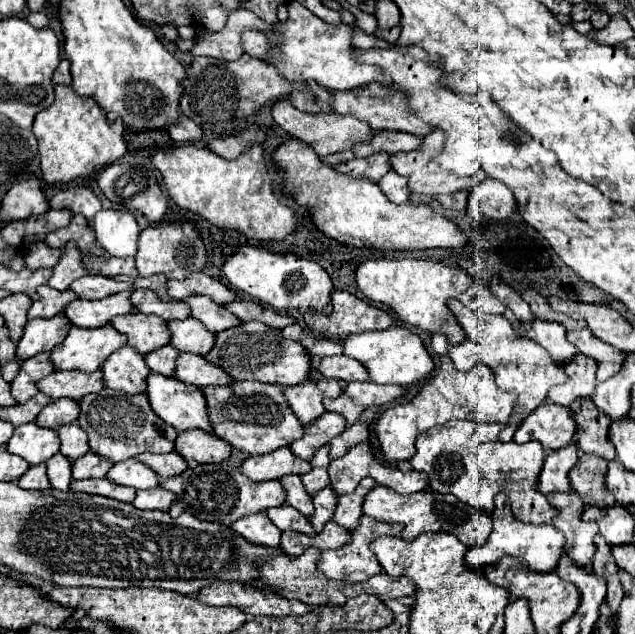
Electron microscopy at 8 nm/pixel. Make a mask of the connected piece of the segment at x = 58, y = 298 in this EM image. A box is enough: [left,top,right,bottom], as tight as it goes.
[29,285,77,319]

